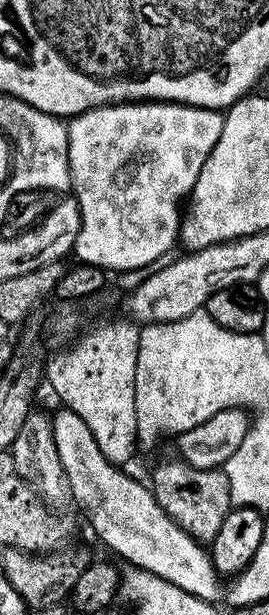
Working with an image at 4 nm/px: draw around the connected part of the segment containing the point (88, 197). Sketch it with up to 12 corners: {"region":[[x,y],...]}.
{"region":[[100,105],[66,125],[74,248],[147,270],[223,112]]}

